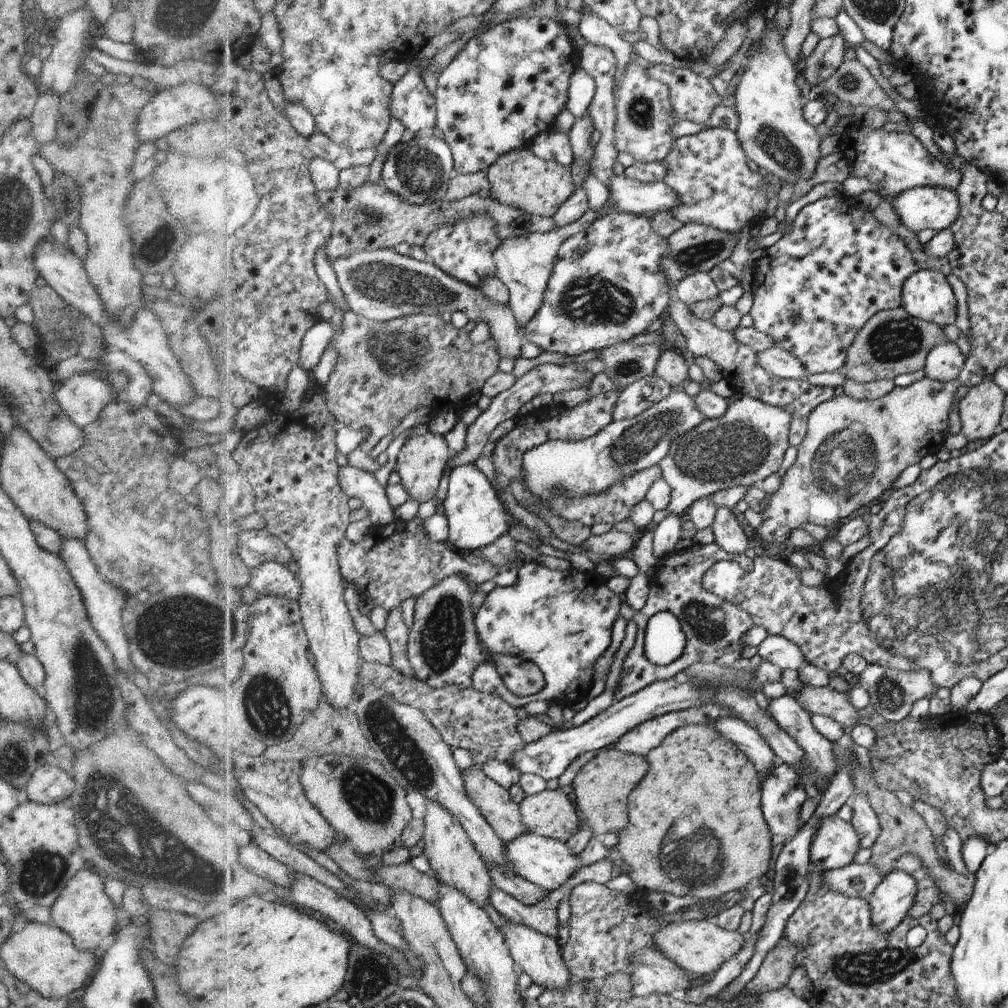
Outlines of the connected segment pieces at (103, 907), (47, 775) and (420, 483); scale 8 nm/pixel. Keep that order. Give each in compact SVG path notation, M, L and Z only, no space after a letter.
M80 869L60 892L51 906L51 922L65 930L79 951L93 951L110 933L114 932L116 908L104 891L105 881L94 870Z
M44 764L29 776L27 782L28 801L38 804L62 803L72 794L74 780L59 766Z
M426 433L416 436L406 442L399 454L397 470L411 498L421 502L430 502L438 498L441 482L445 478L446 466L449 466L453 451L448 446L446 438L441 434Z

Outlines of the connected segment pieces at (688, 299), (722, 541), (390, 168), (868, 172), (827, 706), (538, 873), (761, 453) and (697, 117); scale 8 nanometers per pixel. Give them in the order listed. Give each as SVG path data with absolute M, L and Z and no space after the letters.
M702 271L682 279L673 289L673 297L685 302L689 307L698 301L718 299L720 289L711 276Z
M717 507L716 518L711 526L715 543L727 553L744 553L748 549L750 541L729 508Z
M435 136L399 142L391 150L384 166L382 181L392 192L403 196L413 205L427 205L446 200L453 178L457 175L453 148L446 139Z
M855 121L844 132L839 148L847 159L850 176L868 179L873 187L877 188L876 192L888 200L914 187L940 187L955 190L963 177L959 170L947 167L934 158L934 155L926 150L922 141L912 132L885 132L881 128L871 130Z
M803 684L793 697L806 709L812 716L818 713L826 715L843 727L854 726L857 724L857 710L846 699L846 693L833 691L828 687L815 687Z
M528 831L520 838L504 842L504 848L512 870L546 892L558 890L572 875L576 875L585 867L580 863L579 855L572 852L566 842L538 836Z
M734 394L729 398L728 410L719 419L706 419L693 430L678 435L670 447L669 454L661 460L662 478L670 485L671 501L664 513L656 512L653 516L657 526L666 515L684 516L688 508L696 500L709 497L722 489L743 486L747 489L760 485L764 478L776 472L782 466L784 452L788 450L788 428L791 427L793 416L786 409L769 405L759 399L744 394Z
M654 63L646 72L669 86L673 115L678 121L690 120L708 125L712 111L722 105L722 98L714 92L710 79L691 70L674 72L672 65Z

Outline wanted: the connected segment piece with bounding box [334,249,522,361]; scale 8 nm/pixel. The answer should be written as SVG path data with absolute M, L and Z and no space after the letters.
M394 249L358 251L342 257L335 262L338 284L342 290L334 290L338 298L350 306L358 315L367 316L384 326L394 318L411 314L426 313L442 315L450 312L465 312L474 322L486 322L501 357L508 356L515 361L520 357L520 338L518 337L517 319L511 306L498 304L478 292L478 288L465 280L457 279L433 260L417 260L410 255L403 255Z

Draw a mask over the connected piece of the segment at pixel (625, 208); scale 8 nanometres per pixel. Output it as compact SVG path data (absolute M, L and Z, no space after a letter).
M614 174L607 188L612 211L652 216L660 211L671 212L678 206L679 198L663 180L643 183Z

